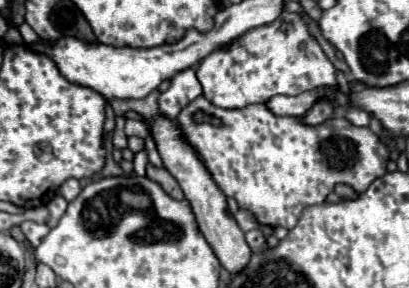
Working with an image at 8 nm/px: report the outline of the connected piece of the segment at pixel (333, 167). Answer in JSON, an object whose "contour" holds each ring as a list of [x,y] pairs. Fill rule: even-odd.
{"contour":[[[199,96],[179,112],[177,124],[225,196],[235,198],[241,208],[253,212],[259,224],[279,224],[287,230],[297,224],[303,208],[323,204],[335,184],[349,184],[353,190],[363,192],[375,178],[385,174],[389,160],[389,150],[377,134],[353,126],[343,116],[311,128],[301,124],[299,118],[271,114],[265,104],[223,110]],[[199,110],[223,120],[223,126],[195,122],[193,114]]]}

